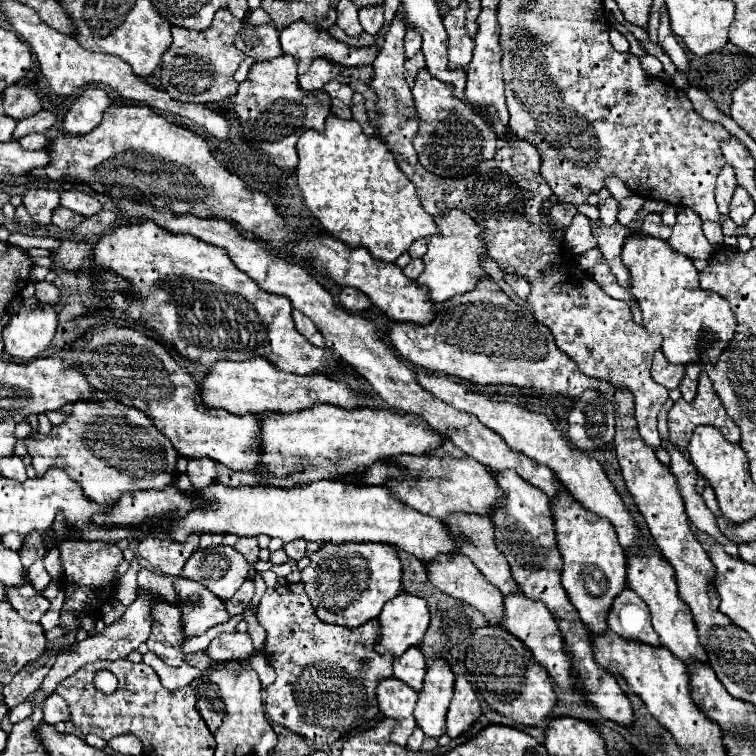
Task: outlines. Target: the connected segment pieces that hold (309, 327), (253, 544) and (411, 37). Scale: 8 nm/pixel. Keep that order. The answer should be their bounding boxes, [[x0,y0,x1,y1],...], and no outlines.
[[292,311,324,347],[234,537,260,567],[404,29,420,57]]

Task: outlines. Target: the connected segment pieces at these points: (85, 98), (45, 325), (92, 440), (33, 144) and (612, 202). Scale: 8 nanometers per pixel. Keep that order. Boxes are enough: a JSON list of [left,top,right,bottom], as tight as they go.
[[62,87,110,135],[2,305,58,361],[24,399,178,505],[18,133,46,151],[598,197,618,225]]

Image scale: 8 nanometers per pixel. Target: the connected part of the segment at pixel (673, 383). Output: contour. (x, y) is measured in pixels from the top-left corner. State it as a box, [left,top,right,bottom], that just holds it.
[652,351,684,389]

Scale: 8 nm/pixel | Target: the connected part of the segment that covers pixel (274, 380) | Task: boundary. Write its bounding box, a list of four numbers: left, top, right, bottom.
[200,357,362,415]

